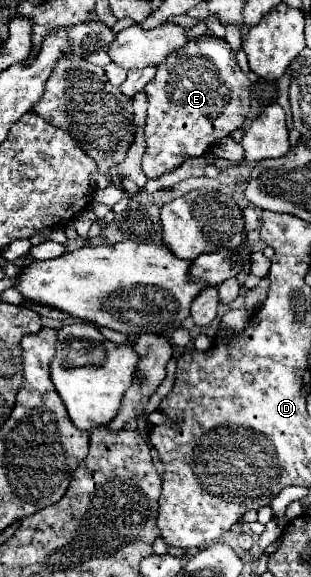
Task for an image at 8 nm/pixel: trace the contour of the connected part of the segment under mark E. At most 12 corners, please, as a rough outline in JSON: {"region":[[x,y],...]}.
{"region":[[228,43],[166,57],[148,95],[148,179],[244,125],[252,83]]}

